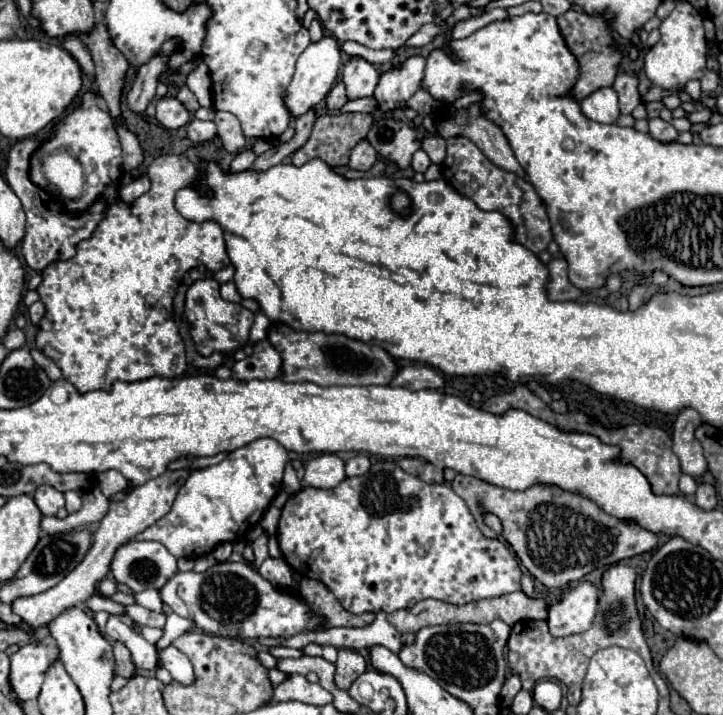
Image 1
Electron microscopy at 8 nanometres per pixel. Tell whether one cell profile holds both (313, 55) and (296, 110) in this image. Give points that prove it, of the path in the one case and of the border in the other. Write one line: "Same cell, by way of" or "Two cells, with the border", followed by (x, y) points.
Same cell, by way of (303, 83)

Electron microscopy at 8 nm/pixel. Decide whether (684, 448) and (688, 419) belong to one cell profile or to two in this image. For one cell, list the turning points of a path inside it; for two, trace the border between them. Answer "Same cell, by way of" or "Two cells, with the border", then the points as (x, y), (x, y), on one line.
Same cell, by way of (682, 448), (678, 429)

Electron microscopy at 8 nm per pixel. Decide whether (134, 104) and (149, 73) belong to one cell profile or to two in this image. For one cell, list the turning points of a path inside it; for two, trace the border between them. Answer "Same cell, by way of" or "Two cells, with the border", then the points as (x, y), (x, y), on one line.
Same cell, by way of (141, 103)

